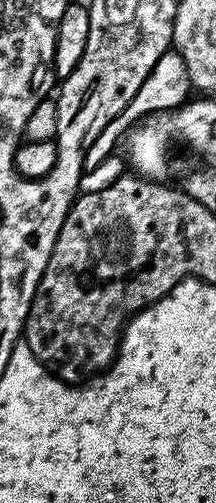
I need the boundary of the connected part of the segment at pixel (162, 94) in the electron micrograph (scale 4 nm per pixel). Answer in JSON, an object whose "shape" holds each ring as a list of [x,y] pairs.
{"shape":[[[170,50],[156,61],[154,68],[148,73],[146,80],[140,85],[135,96],[128,102],[127,108],[123,110],[110,124],[104,128],[103,132],[95,138],[95,142],[88,147],[88,151],[84,154],[83,171],[91,171],[97,168],[103,160],[112,155],[116,151],[116,144],[132,129],[142,118],[149,117],[159,111],[176,110],[188,101],[192,93],[190,84],[190,76],[187,73],[187,66],[183,63],[183,58],[179,54]]]}

